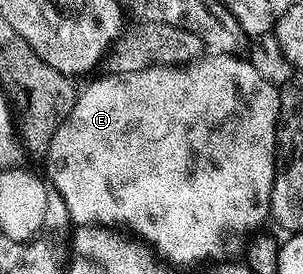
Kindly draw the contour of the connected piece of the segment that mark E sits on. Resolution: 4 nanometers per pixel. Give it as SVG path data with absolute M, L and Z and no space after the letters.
M208 53L183 65L147 67L121 75L104 73L101 79L94 80L85 91L81 90L77 94L76 104L58 125L46 152L47 182L61 195L71 222L76 225L119 225L144 238L149 244L175 245L180 239L180 233L186 233L188 227L198 227L202 219L210 219L206 215L228 215L226 223L230 229L234 229L234 221L242 219L242 215L267 220L270 215L270 193L276 176L276 128L282 103L276 100L275 89L260 76L259 69L246 60L247 58L235 55Z

